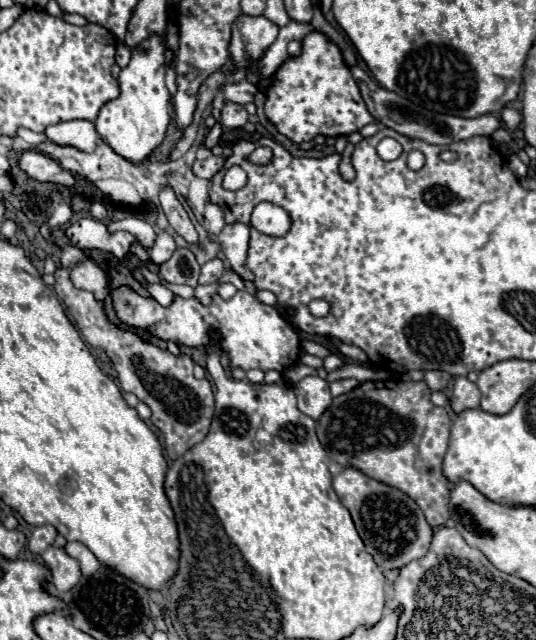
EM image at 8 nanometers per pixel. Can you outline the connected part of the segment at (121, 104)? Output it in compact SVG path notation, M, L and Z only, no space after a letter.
M160 38L146 40L140 48L132 50L132 60L120 72L120 96L104 104L98 114L96 130L102 140L122 158L132 164L144 162L164 140L170 114L168 114L168 100L170 92L164 84L164 50L166 44Z

